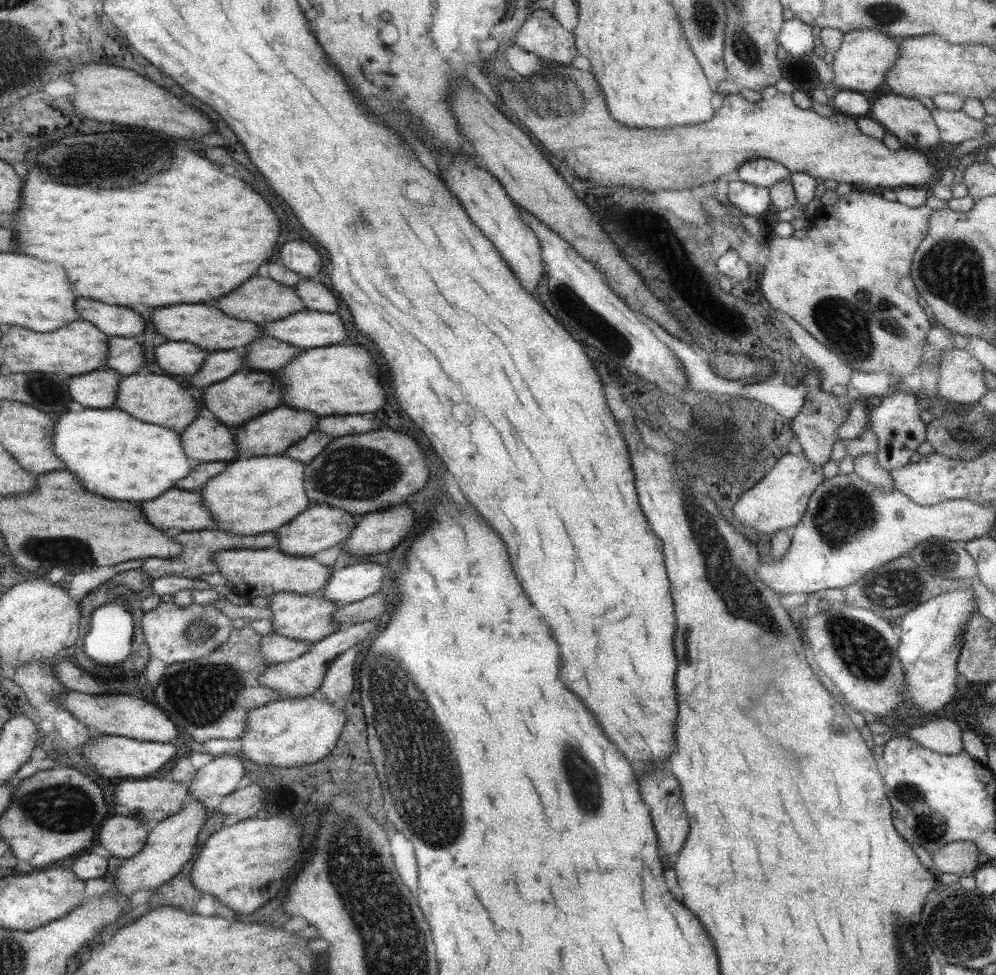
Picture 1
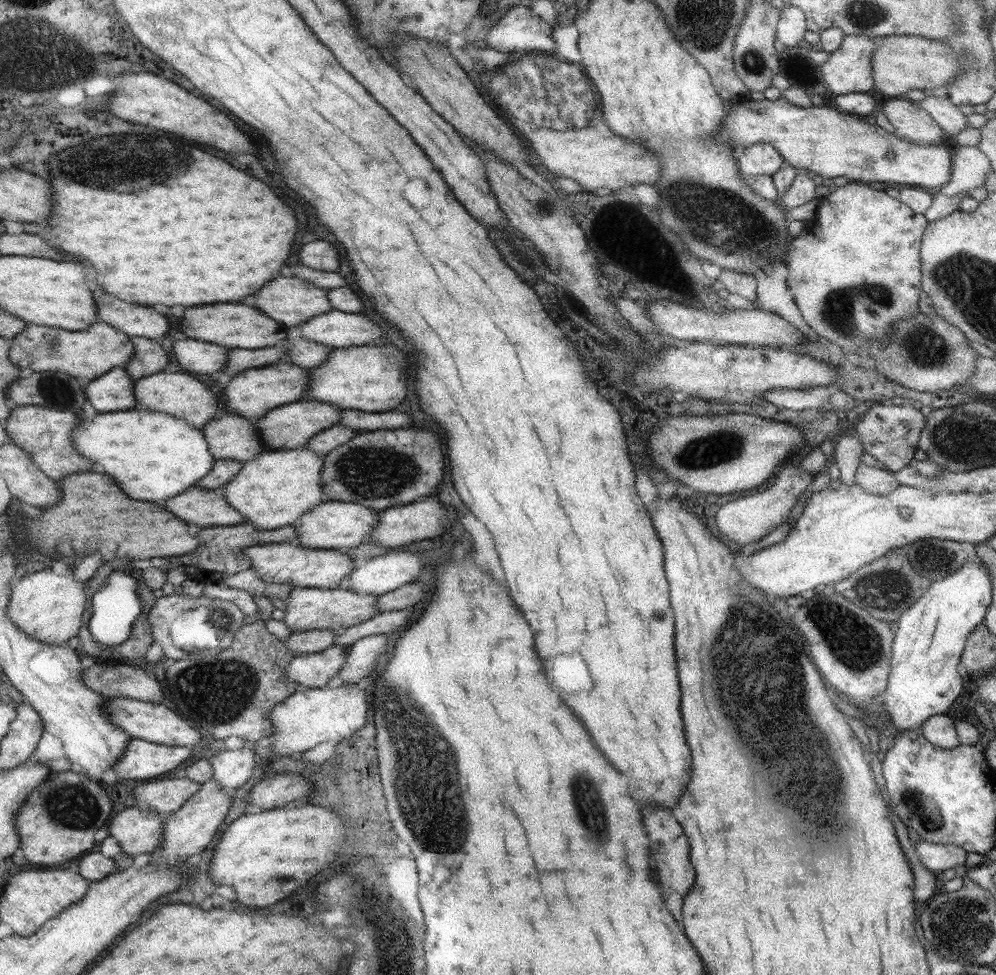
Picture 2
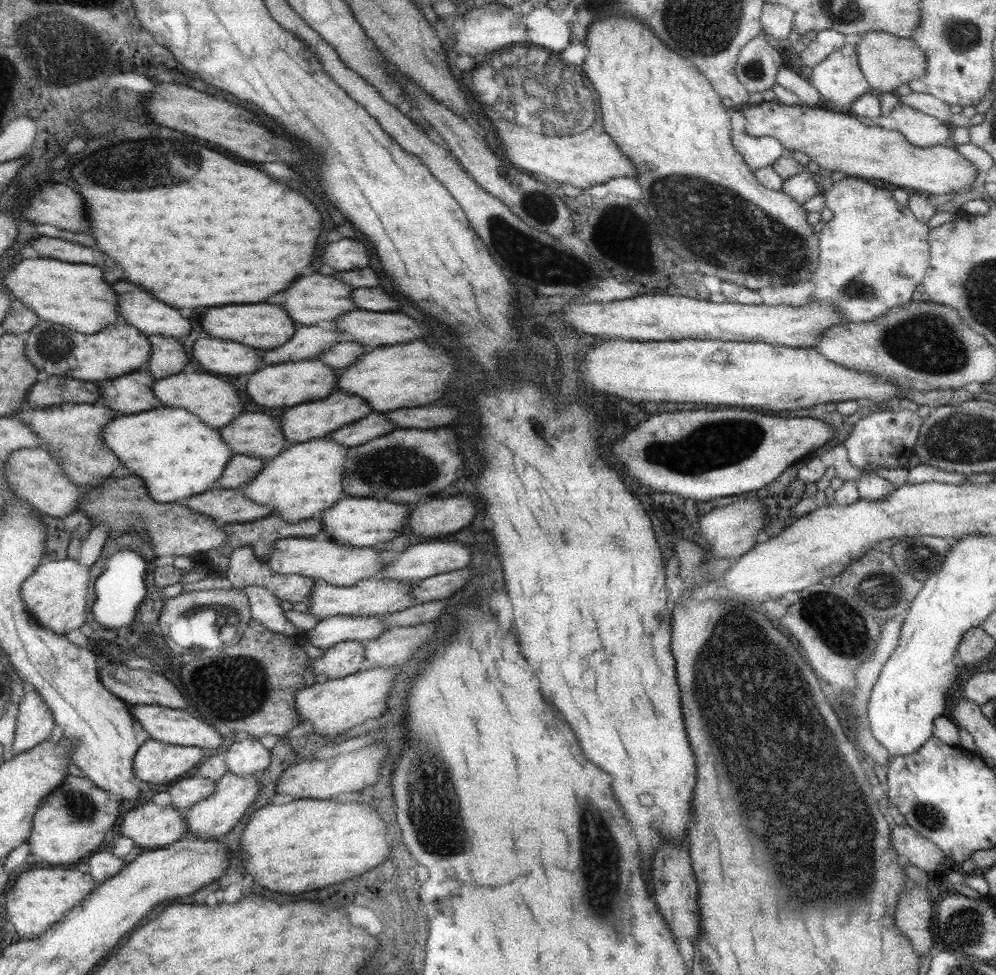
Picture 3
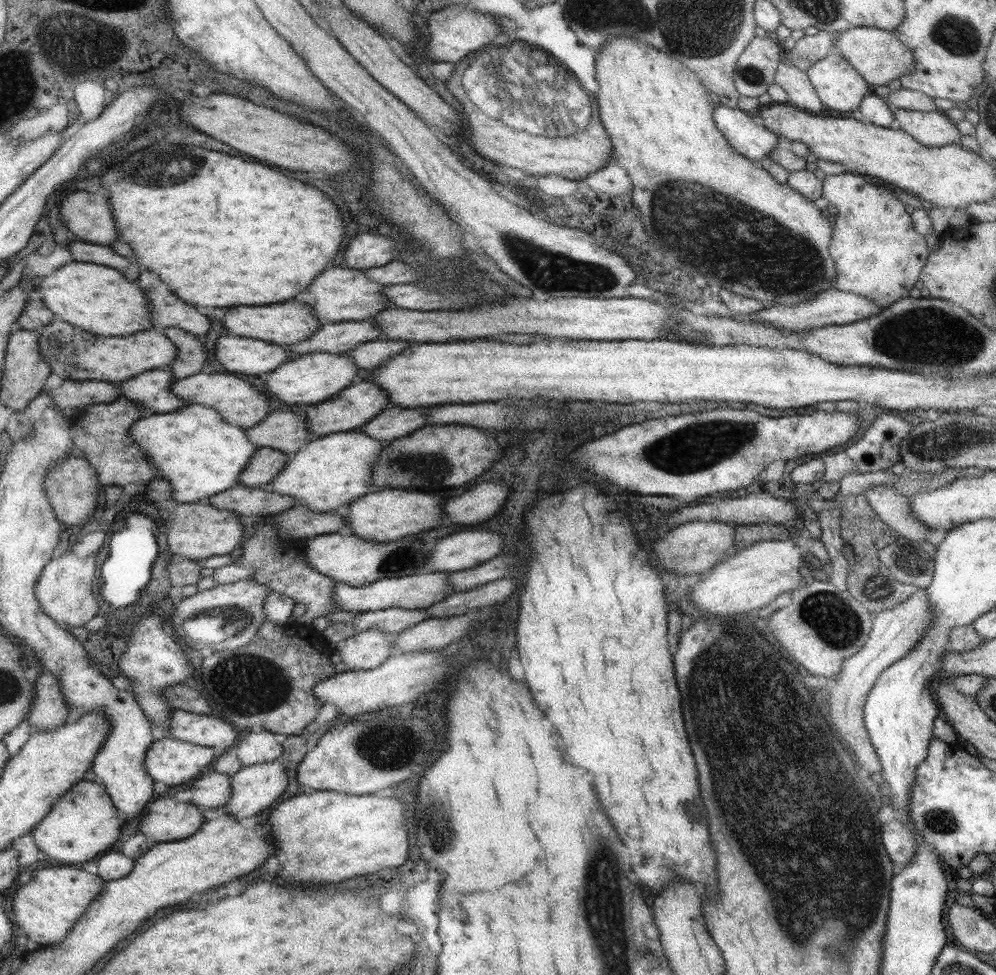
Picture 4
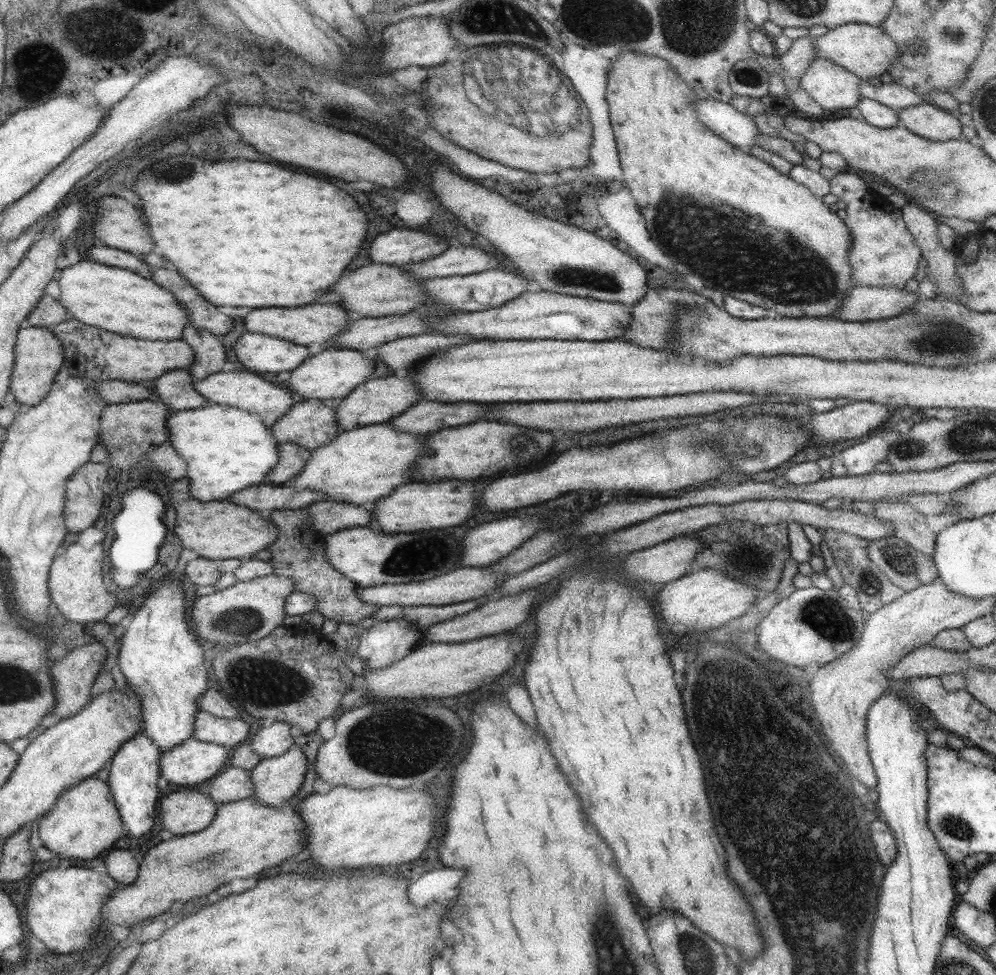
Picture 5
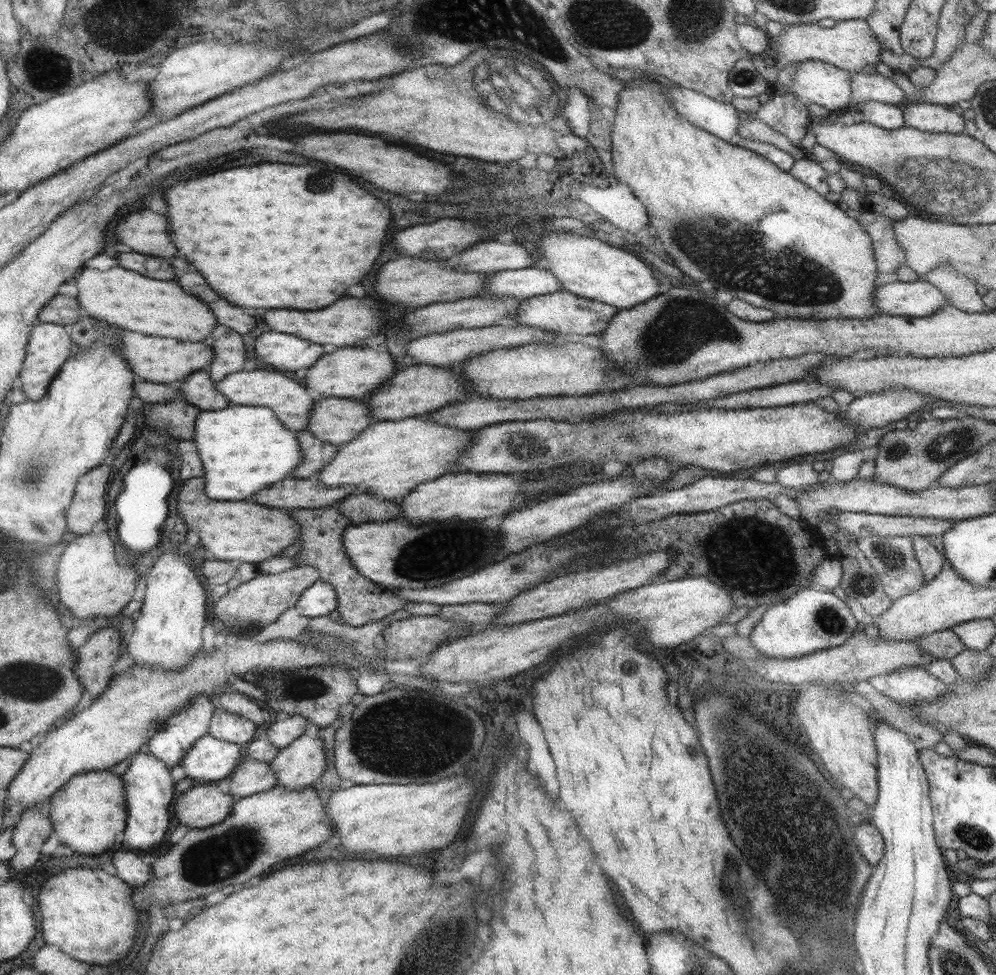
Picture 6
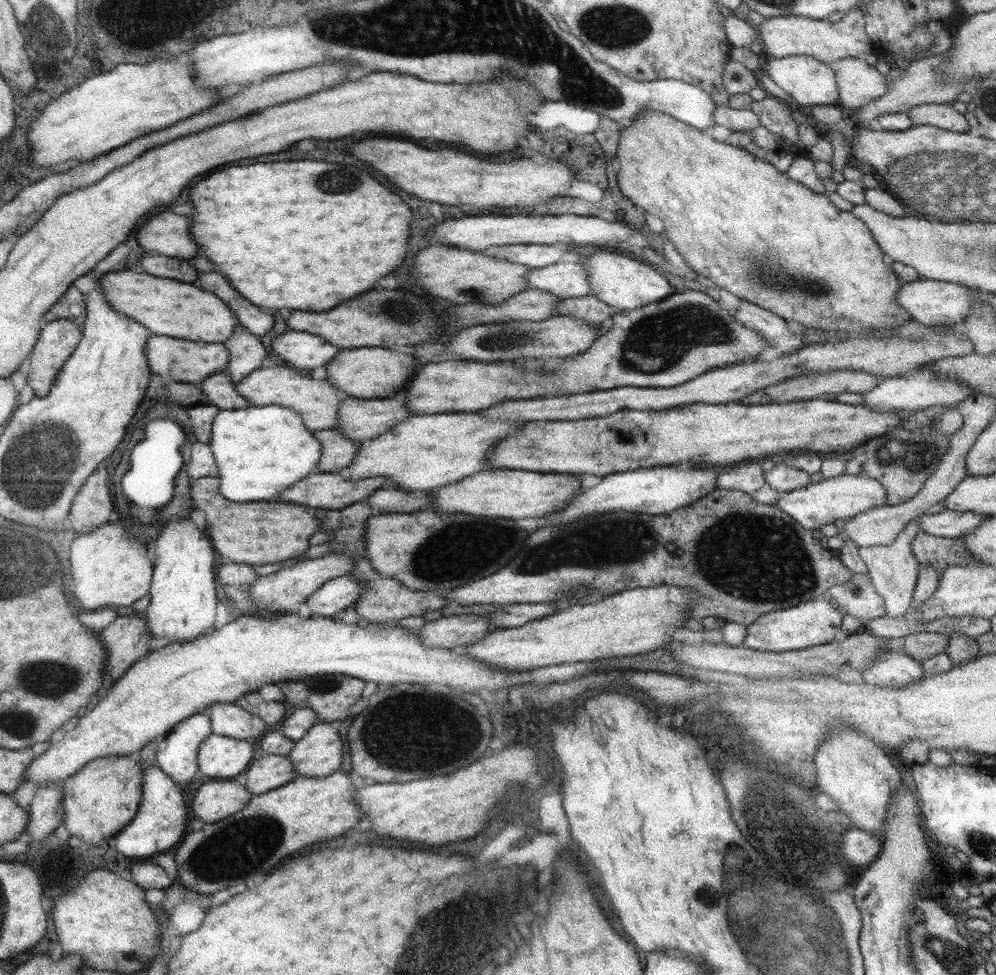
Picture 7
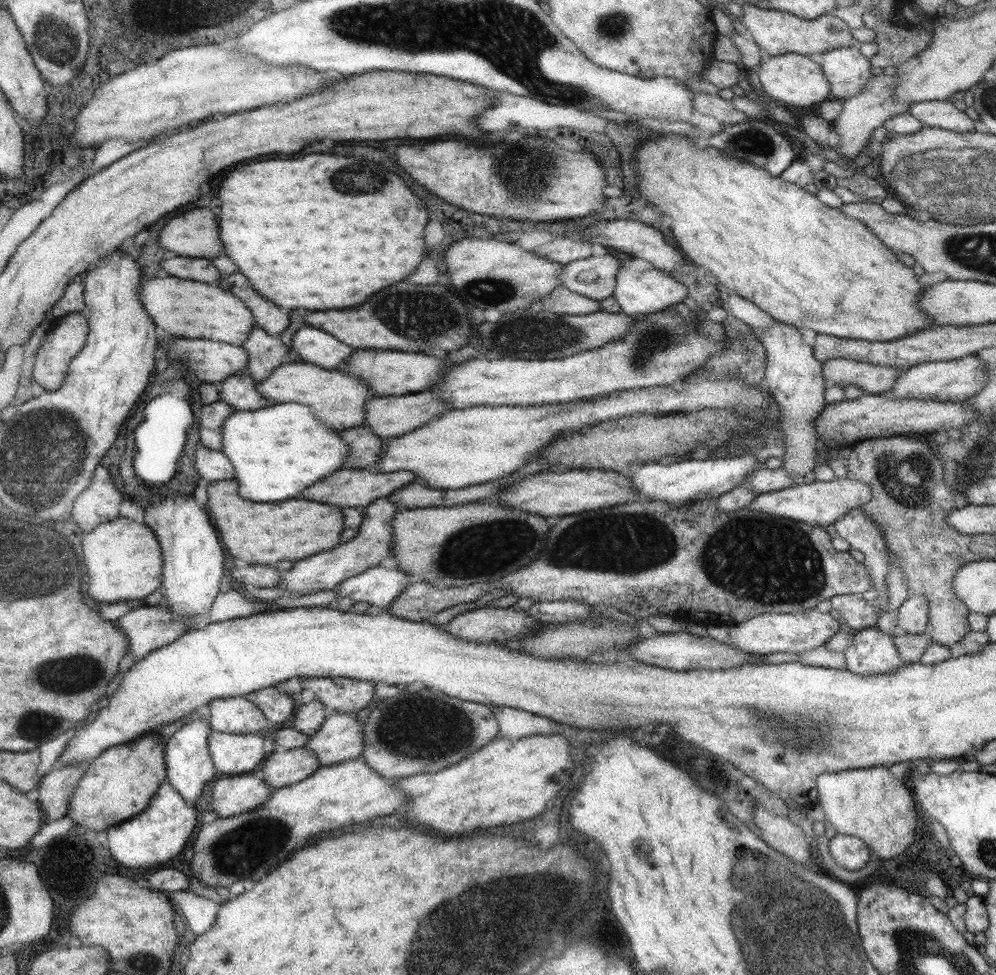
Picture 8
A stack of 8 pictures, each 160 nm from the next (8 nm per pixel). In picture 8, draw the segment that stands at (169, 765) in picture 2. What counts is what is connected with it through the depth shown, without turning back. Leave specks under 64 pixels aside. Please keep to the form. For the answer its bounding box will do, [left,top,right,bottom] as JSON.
[207,729,266,775]

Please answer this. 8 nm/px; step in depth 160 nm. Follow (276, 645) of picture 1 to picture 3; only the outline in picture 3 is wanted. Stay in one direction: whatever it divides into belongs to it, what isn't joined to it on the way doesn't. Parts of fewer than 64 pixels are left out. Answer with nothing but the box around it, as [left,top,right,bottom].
[303,615,391,650]

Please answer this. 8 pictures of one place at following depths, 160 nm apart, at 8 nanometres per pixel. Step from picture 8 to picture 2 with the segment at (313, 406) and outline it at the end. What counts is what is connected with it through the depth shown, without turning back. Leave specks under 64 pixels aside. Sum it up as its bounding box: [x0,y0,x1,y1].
[132,370,221,429]

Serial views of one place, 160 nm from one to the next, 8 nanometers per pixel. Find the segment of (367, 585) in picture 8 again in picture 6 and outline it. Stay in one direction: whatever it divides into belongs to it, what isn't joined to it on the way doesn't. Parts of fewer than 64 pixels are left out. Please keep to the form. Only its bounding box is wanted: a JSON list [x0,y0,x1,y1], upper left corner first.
[293,580,336,618]

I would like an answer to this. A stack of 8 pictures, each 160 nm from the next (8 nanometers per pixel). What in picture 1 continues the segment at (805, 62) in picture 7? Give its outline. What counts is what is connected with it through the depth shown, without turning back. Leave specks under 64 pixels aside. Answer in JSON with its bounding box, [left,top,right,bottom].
[830,29,899,93]

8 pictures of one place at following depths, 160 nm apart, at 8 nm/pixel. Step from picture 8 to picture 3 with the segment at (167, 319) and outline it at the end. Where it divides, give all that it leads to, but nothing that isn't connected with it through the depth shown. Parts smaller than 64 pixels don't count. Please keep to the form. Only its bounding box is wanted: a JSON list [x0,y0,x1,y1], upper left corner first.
[1,258,124,334]

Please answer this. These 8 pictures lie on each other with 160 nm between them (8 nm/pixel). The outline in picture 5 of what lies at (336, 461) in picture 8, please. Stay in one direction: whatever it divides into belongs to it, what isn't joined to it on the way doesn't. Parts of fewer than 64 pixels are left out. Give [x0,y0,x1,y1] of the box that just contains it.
[166,403,278,502]

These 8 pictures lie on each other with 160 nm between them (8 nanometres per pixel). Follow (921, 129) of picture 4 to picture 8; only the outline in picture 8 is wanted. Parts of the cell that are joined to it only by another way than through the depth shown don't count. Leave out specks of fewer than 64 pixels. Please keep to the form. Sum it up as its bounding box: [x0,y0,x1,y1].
[907,100,974,133]

